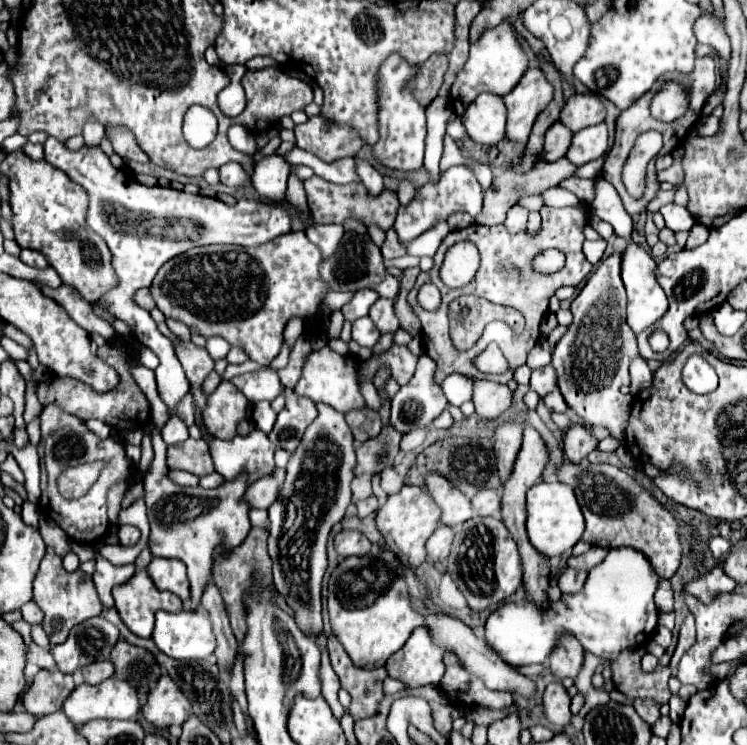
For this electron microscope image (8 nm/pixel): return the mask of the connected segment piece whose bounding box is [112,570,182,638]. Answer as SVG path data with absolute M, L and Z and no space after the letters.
M146 570L136 572L126 584L114 586L112 596L122 622L140 638L152 636L156 610L182 610L182 600L172 592L160 592Z

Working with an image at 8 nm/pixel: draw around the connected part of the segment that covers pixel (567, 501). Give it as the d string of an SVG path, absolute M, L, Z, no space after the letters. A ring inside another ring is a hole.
M540 482L540 484L532 486L528 490L526 510L528 510L526 528L528 528L530 542L540 554L544 554L548 558L560 556L562 552L570 550L580 540L580 536L584 532L584 516L576 502L574 490L568 484Z

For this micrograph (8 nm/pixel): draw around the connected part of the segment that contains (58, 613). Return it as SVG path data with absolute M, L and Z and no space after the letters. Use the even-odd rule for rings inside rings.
M52 548L46 550L46 556L40 562L40 568L34 578L34 602L38 608L44 612L44 622L42 628L46 636L50 638L50 644L60 644L66 640L68 632L80 624L82 620L94 618L102 614L102 604L96 596L96 588L92 584L92 576L84 574L82 570L76 572L66 572L62 568L62 558L54 554Z

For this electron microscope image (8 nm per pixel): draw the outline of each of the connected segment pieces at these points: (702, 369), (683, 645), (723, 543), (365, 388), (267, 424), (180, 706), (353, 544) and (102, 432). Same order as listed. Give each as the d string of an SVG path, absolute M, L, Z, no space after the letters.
M692 354L684 362L682 382L696 394L708 394L718 386L718 376L700 354Z
M688 614L680 626L680 634L678 634L678 646L674 650L674 656L670 660L670 666L676 668L678 660L694 646L694 640L696 640L696 622L694 622L694 616Z
M722 536L708 538L708 550L712 552L712 556L724 556L728 552L728 548L730 548L730 544L726 538L722 538Z
M362 380L360 382L360 392L362 392L368 408L380 408L380 396L378 396L372 380Z
M256 402L252 406L252 422L258 430L264 430L268 434L274 426L274 420L276 420L276 412L270 406L270 402Z
M160 676L154 690L148 694L148 702L144 704L144 718L156 728L168 728L172 724L184 724L190 714L190 702L170 680L170 676Z
M342 530L342 532L338 532L336 534L336 538L334 538L334 548L336 548L336 552L342 556L342 558L346 558L346 556L360 556L360 554L366 554L366 552L370 552L370 548L372 548L372 544L370 544L370 540L362 534L362 532L358 532L358 530Z
M86 420L86 426L94 432L94 434L98 434L100 438L106 438L106 436L110 436L110 426L106 426L102 420Z

